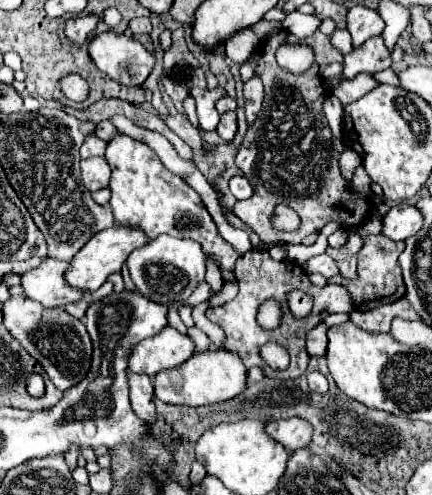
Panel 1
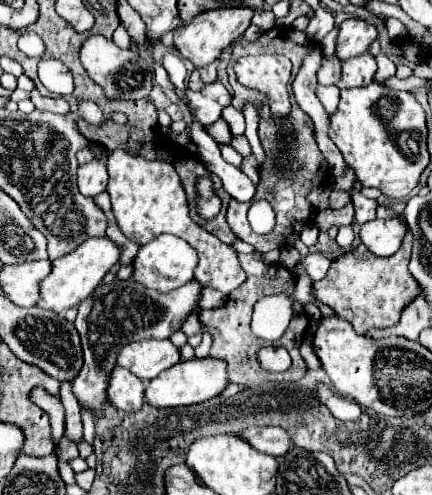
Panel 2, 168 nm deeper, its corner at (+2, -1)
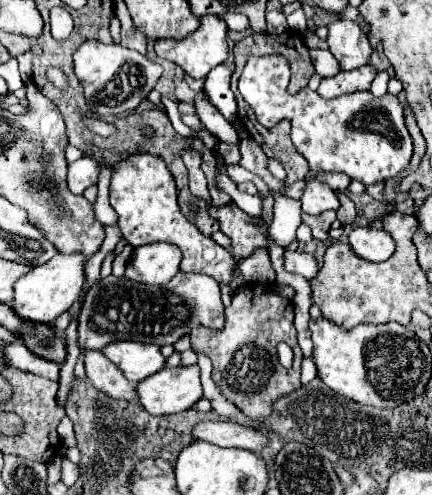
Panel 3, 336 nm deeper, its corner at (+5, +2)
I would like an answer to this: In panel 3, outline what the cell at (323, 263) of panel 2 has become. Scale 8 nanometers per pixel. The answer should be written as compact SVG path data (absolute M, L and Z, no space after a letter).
M286 250L284 252L284 268L288 272L296 272L296 274L304 274L306 278L314 278L318 272L318 264L314 260L314 256L310 254L300 254L300 252L292 252Z

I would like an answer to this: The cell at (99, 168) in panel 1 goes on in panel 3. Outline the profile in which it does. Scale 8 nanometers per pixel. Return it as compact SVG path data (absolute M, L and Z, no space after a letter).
M82 156L80 160L72 162L68 166L68 178L66 178L70 192L82 194L88 186L98 182L98 174L100 174L98 164L94 160L90 160L88 156Z

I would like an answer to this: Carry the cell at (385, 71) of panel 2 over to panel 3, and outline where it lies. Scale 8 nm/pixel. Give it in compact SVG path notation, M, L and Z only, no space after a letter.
M380 72L380 74L376 74L376 78L374 78L374 82L372 82L372 86L370 86L370 92L374 94L374 96L384 96L386 94L386 88L388 88L388 74L386 72Z

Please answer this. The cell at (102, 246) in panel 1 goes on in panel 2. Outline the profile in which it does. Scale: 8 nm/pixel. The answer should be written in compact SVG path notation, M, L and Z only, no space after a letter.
M93 237L93 239L87 239L85 243L81 243L69 255L53 261L51 273L41 283L41 299L39 299L37 307L51 309L57 313L61 313L69 307L77 307L83 299L87 299L95 291L95 287L101 283L101 279L119 261L121 251L123 249L117 243L113 243L109 237Z

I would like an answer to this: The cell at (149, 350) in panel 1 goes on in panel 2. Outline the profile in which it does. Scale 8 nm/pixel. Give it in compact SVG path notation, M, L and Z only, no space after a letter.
M145 339L129 343L117 357L117 365L127 367L133 375L145 381L151 381L179 361L181 353L169 339Z

